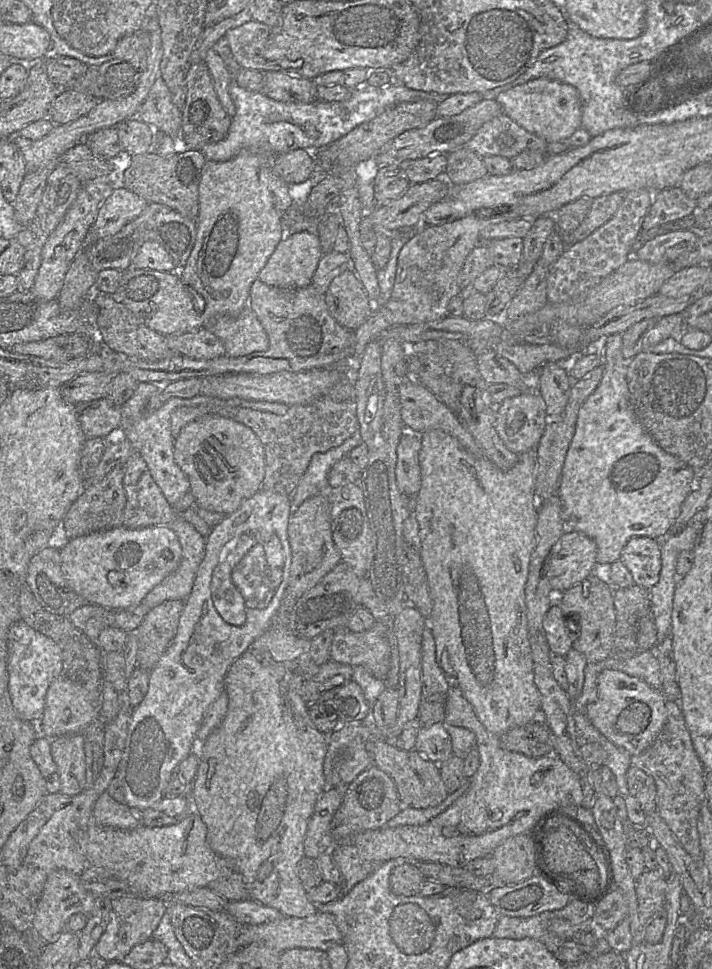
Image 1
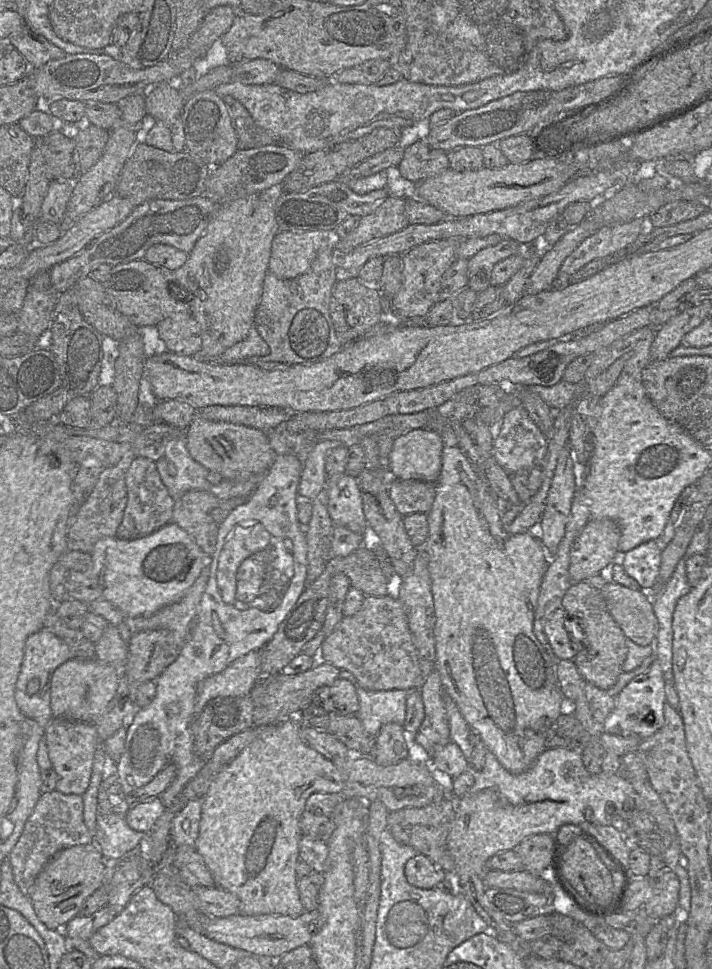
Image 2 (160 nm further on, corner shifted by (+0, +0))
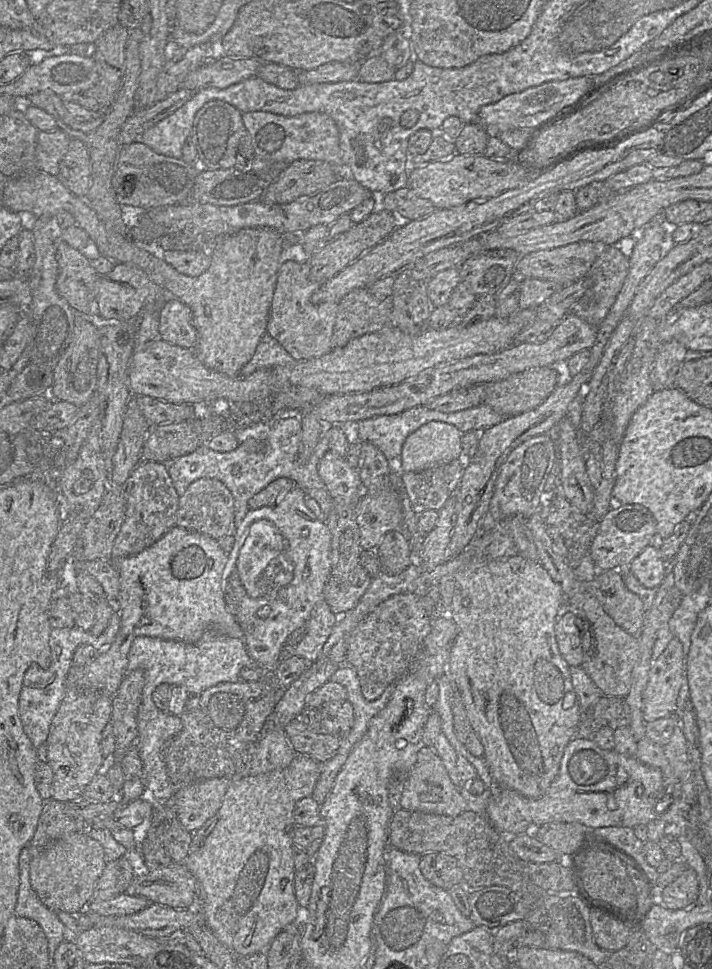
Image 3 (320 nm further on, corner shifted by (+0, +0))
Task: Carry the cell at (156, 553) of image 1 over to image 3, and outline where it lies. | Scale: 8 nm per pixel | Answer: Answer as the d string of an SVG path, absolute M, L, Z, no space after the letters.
M174 526L142 552L114 563L120 575L119 614L121 626L119 633L113 642L92 662L70 667L65 679L66 692L71 689L91 688L113 696L125 676L131 644L138 636L193 643L198 641L206 630L217 628L230 637L243 639L243 630L227 605L222 588L222 574L228 559L229 553L225 552L213 538Z

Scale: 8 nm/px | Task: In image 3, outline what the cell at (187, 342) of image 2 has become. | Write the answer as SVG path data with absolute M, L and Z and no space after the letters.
M179 299L168 300L159 311L159 338L183 348L194 349L198 332L190 308Z

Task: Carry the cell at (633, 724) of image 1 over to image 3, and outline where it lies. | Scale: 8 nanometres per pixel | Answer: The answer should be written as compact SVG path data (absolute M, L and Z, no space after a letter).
M673 636L649 669L648 681L643 693L645 723L666 718L677 711L682 668L683 645Z

